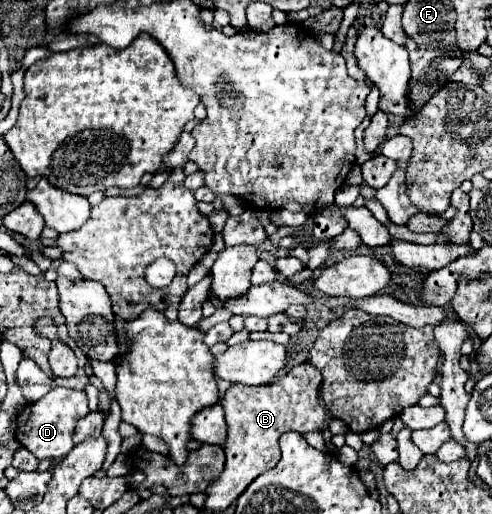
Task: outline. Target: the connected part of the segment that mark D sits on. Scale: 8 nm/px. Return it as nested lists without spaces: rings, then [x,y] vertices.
[[[54,387],[50,389],[40,401],[30,403],[16,419],[18,429],[16,429],[16,439],[20,441],[22,447],[26,447],[32,455],[36,455],[38,461],[44,459],[62,459],[72,451],[72,435],[74,427],[80,417],[84,417],[89,412],[88,399],[84,391],[72,391],[64,387]]]

